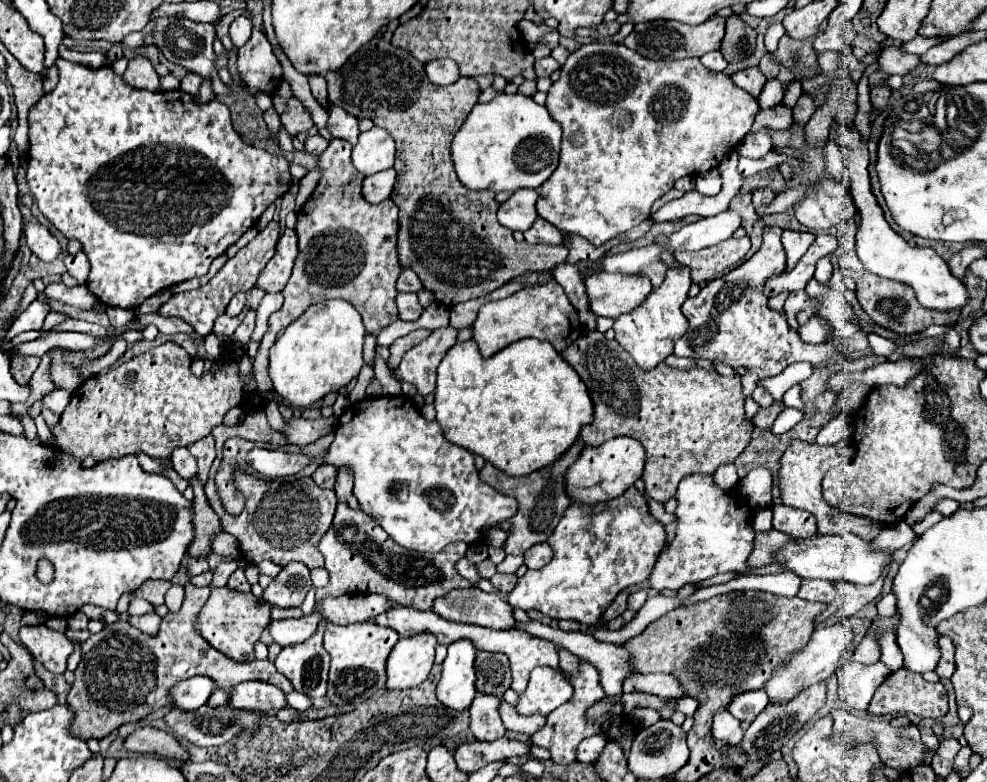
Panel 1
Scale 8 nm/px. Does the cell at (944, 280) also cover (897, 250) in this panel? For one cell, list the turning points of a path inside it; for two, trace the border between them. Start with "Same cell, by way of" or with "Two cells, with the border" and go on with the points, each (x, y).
Same cell, by way of (934, 274)

